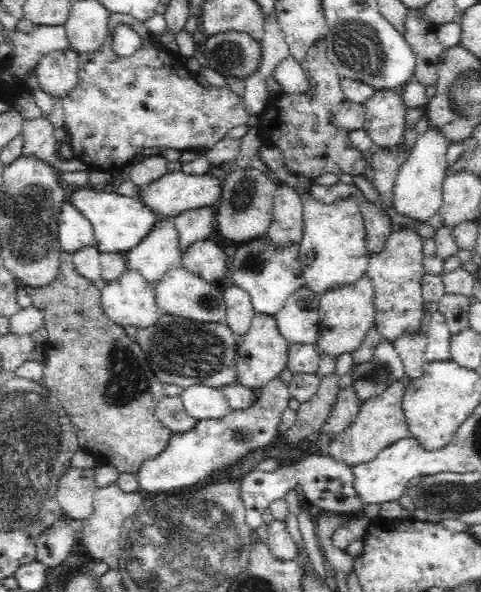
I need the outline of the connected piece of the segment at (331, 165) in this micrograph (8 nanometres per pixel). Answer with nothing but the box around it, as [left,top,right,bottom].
[256,42,368,181]

